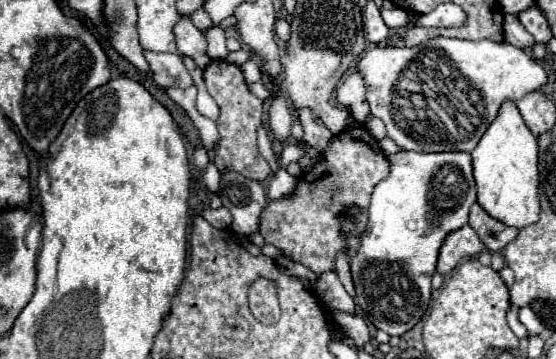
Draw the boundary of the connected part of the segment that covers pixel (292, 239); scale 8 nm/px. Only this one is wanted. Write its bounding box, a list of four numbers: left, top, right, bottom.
[260,71,390,275]

